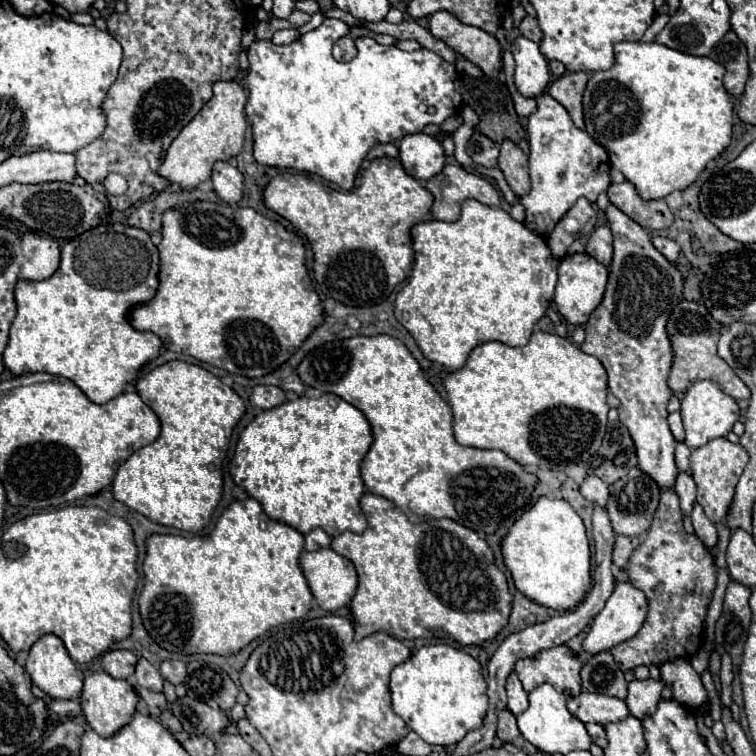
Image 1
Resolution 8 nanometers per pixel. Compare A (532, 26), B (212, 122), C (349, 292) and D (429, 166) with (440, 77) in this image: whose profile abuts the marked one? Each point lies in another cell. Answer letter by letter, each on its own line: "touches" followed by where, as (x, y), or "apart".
A: apart
B: touches (244, 107)
C: touches (302, 173)
D: touches (407, 134)

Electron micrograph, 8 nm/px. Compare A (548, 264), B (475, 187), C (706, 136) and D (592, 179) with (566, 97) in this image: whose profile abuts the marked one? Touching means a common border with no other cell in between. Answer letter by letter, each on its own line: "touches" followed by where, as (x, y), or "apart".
A: apart
B: apart
C: touches (582, 109)
D: touches (565, 109)

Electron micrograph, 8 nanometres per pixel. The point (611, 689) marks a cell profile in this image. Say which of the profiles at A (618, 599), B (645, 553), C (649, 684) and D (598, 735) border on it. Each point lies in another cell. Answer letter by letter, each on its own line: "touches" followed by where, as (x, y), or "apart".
A: touches (600, 651)
B: touches (616, 662)
C: touches (627, 691)
D: apart

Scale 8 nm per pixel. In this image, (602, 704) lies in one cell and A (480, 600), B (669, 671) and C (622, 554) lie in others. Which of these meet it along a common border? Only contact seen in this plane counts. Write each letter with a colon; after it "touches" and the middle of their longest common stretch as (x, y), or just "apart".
A: apart
B: apart
C: apart

